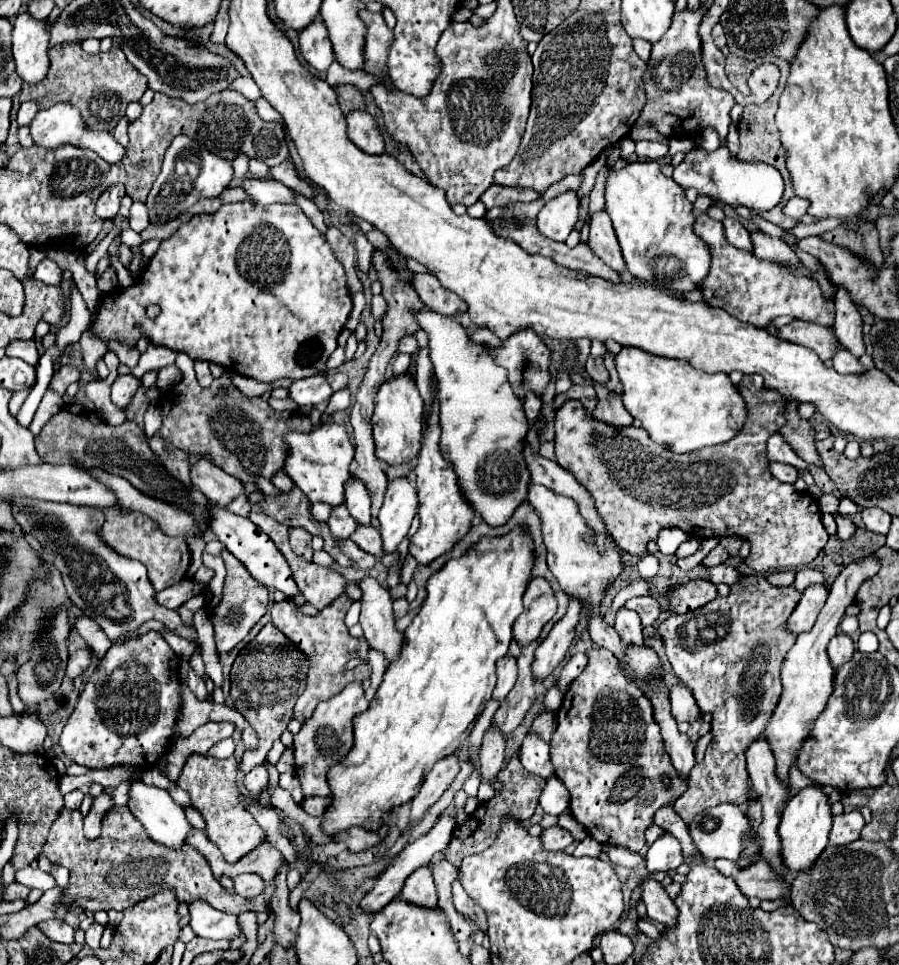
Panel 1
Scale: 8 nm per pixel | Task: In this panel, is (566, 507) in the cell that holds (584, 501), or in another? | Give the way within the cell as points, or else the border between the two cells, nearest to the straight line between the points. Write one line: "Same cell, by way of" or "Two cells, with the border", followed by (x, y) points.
Two cells, with the border (531, 482), (543, 485), (543, 487), (550, 489), (557, 495), (574, 499), (579, 506), (581, 515), (588, 521), (588, 524), (598, 534), (606, 534)

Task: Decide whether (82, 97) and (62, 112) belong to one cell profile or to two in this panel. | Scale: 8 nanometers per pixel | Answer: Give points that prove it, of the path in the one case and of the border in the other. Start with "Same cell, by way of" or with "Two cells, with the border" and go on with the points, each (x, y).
Two cells, with the border (40, 110), (48, 109), (57, 103), (69, 102), (71, 105), (77, 106), (80, 114), (84, 117), (85, 123), (91, 129), (112, 132)

